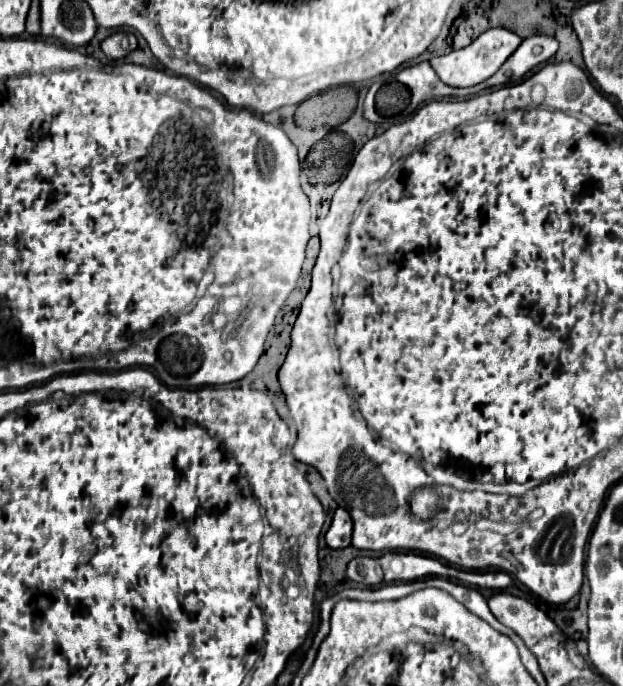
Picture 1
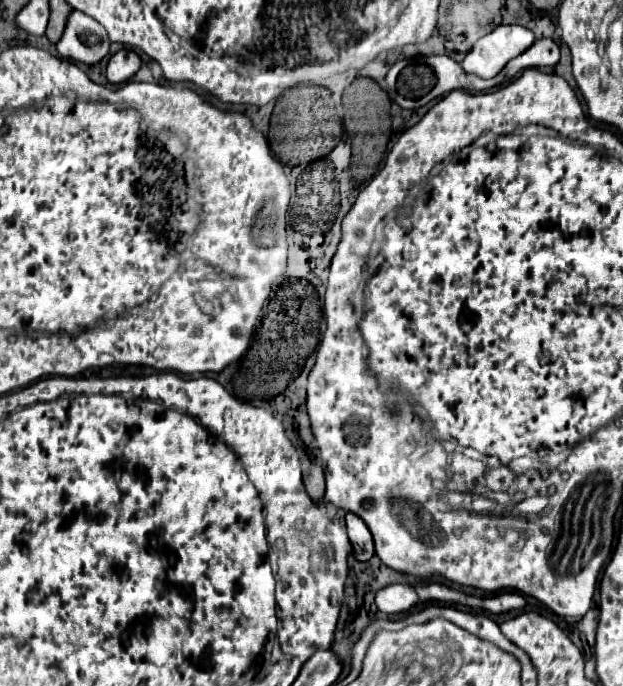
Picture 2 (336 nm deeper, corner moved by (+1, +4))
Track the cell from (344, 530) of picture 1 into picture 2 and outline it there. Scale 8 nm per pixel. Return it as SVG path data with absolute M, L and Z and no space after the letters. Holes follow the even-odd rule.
M347 513L345 523L347 523L347 535L349 535L349 541L353 545L355 559L357 561L369 561L373 557L375 549L373 549L371 533L367 531L367 525L355 513Z

